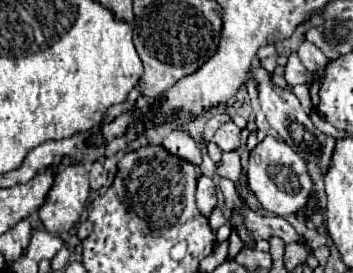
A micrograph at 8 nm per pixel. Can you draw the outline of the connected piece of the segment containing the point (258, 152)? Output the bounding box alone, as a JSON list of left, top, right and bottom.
[246,136,312,216]

